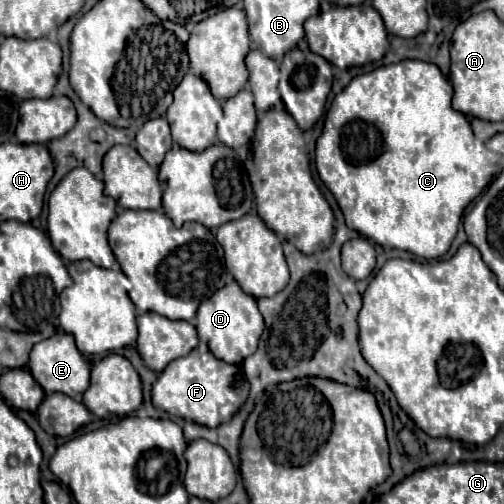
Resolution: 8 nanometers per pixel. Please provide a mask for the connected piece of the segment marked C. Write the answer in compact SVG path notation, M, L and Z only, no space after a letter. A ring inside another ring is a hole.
M402 60L398 64L380 66L372 72L368 72L368 74L360 74L360 76L352 78L352 82L348 86L344 86L344 90L340 94L334 96L334 100L332 100L328 112L326 112L322 134L316 140L316 158L314 160L316 160L316 170L318 170L320 180L334 194L334 198L336 198L342 214L344 214L346 226L350 230L356 230L358 234L362 234L362 236L366 236L366 238L370 238L376 244L386 246L386 248L406 250L406 252L412 252L420 258L440 258L442 254L448 252L448 248L450 248L450 244L456 236L456 230L458 230L458 224L460 224L460 218L462 218L466 206L476 196L480 196L480 192L488 186L492 176L498 172L502 156L486 150L486 146L482 146L482 142L476 140L468 118L462 112L452 108L450 80L440 72L440 68L436 64L424 62L424 60Z

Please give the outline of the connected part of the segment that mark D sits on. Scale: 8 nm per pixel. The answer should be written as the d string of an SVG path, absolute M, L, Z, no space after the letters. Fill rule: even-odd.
M230 282L202 302L196 314L196 328L200 338L206 338L208 348L216 358L222 358L228 364L240 364L246 356L256 352L260 334L264 330L264 318L256 306L256 298L244 294L238 282Z

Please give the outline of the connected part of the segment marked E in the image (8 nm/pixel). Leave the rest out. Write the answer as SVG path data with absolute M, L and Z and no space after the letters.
M56 332L54 336L34 344L34 348L30 350L28 370L30 370L30 374L34 374L34 380L46 390L46 394L60 392L74 400L82 400L82 394L84 394L84 390L88 386L88 378L90 378L90 364L80 354L80 350L74 346L74 336L66 334L66 332Z

